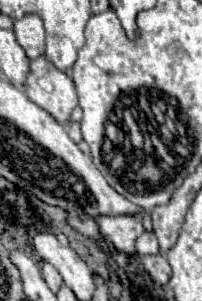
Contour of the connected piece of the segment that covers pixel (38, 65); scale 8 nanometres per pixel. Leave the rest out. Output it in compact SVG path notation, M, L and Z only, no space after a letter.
M38 56L30 62L30 72L26 78L28 98L52 114L60 124L66 124L70 112L78 106L78 96L72 78L54 68L46 56Z

